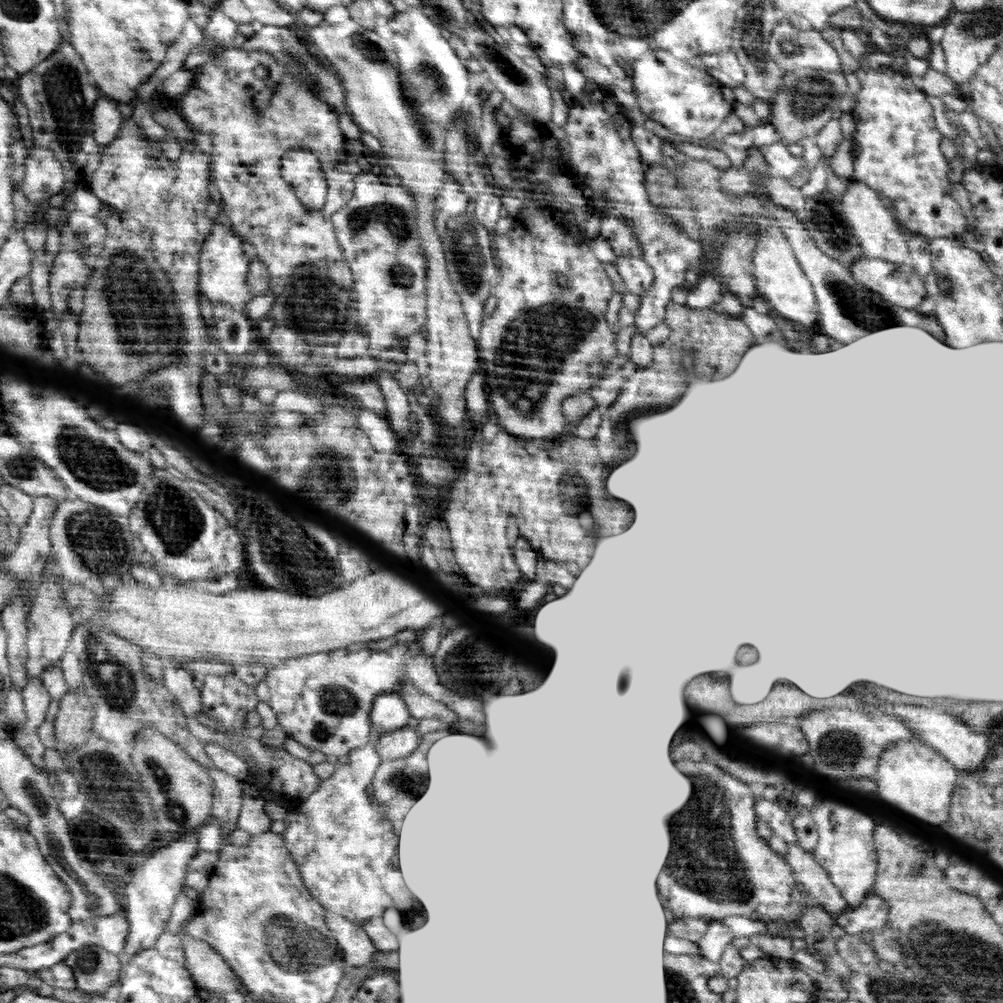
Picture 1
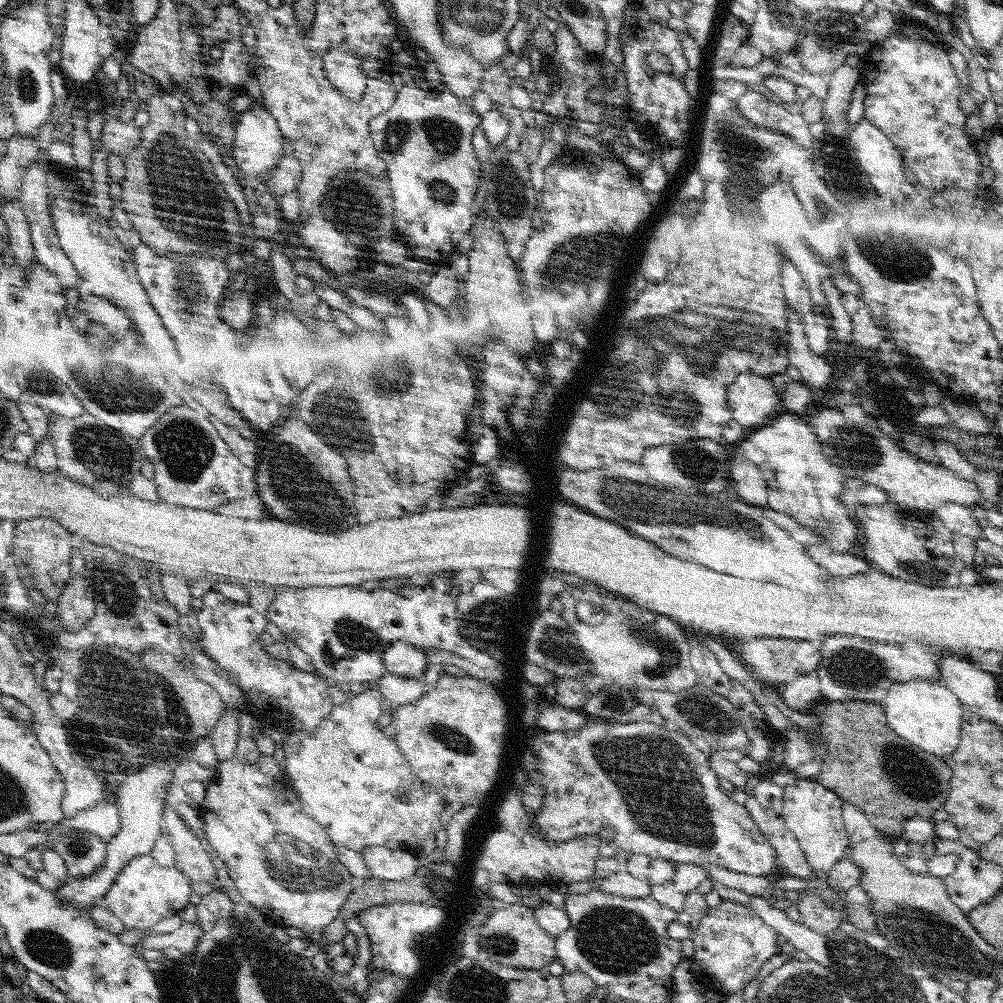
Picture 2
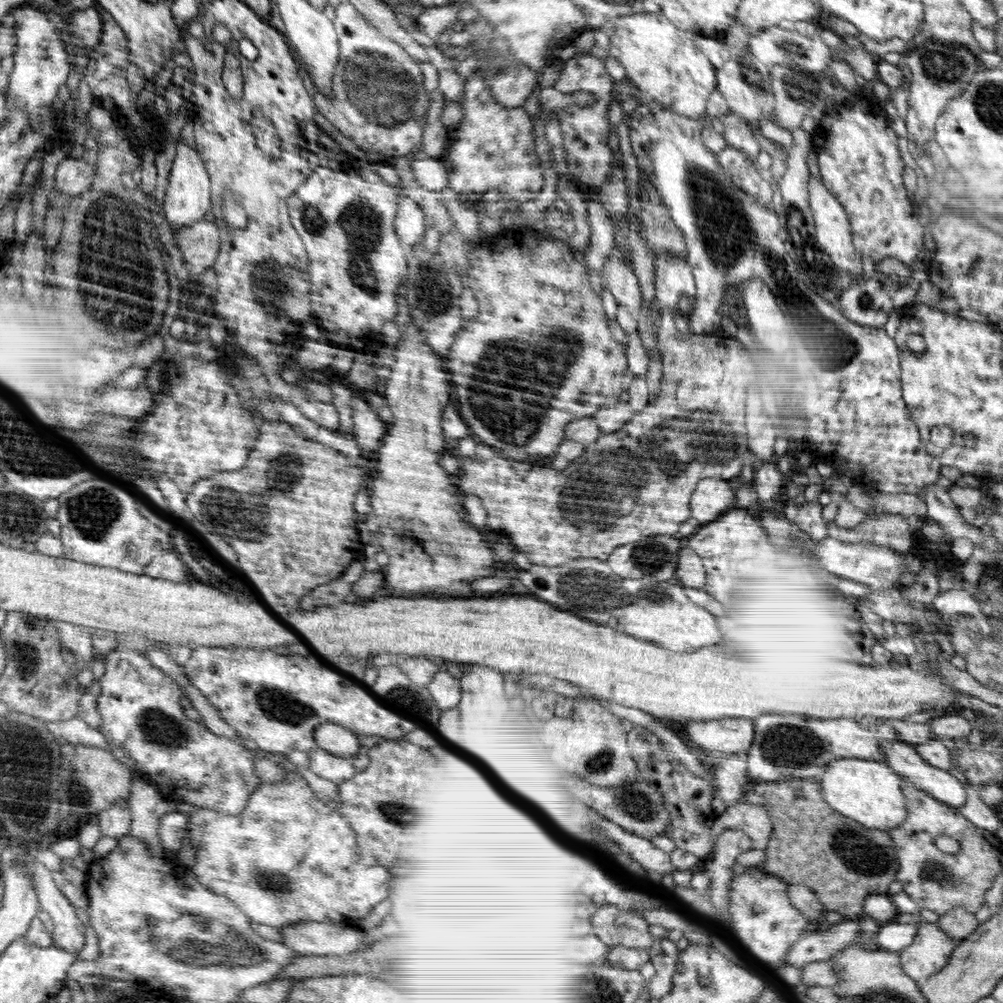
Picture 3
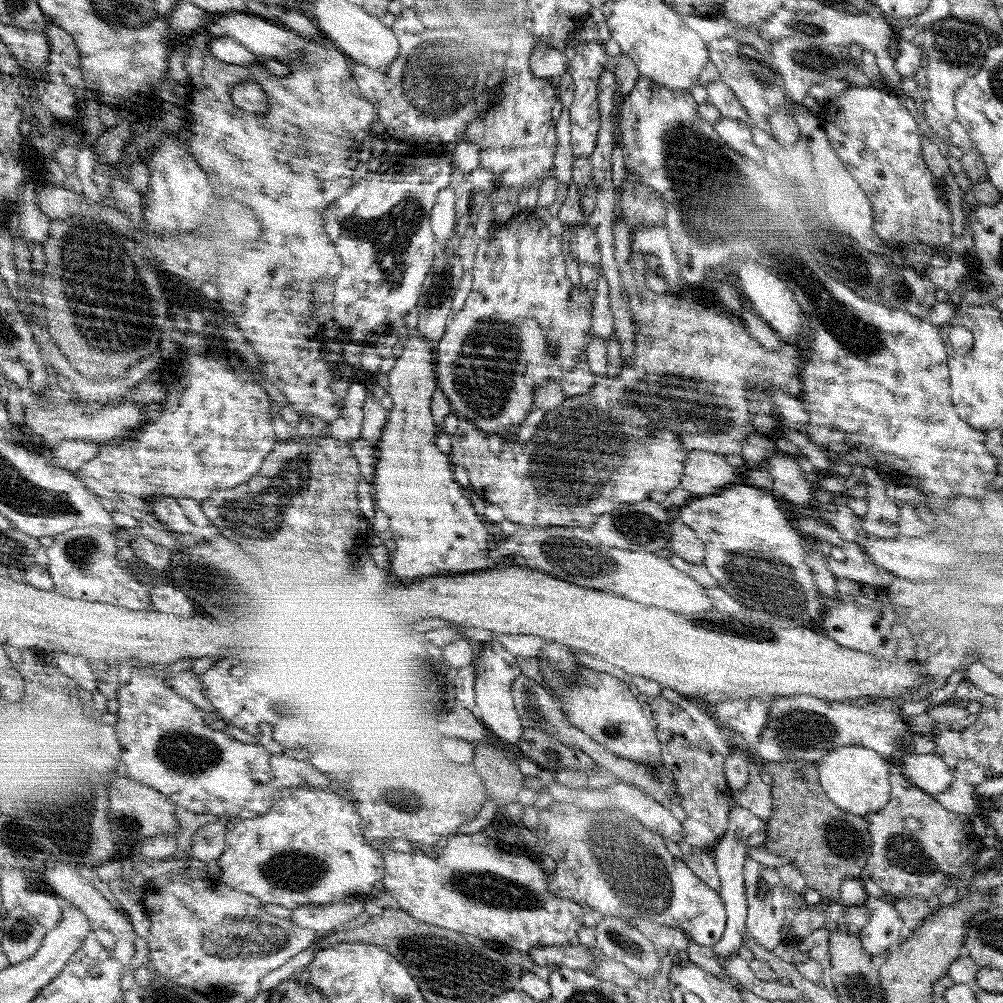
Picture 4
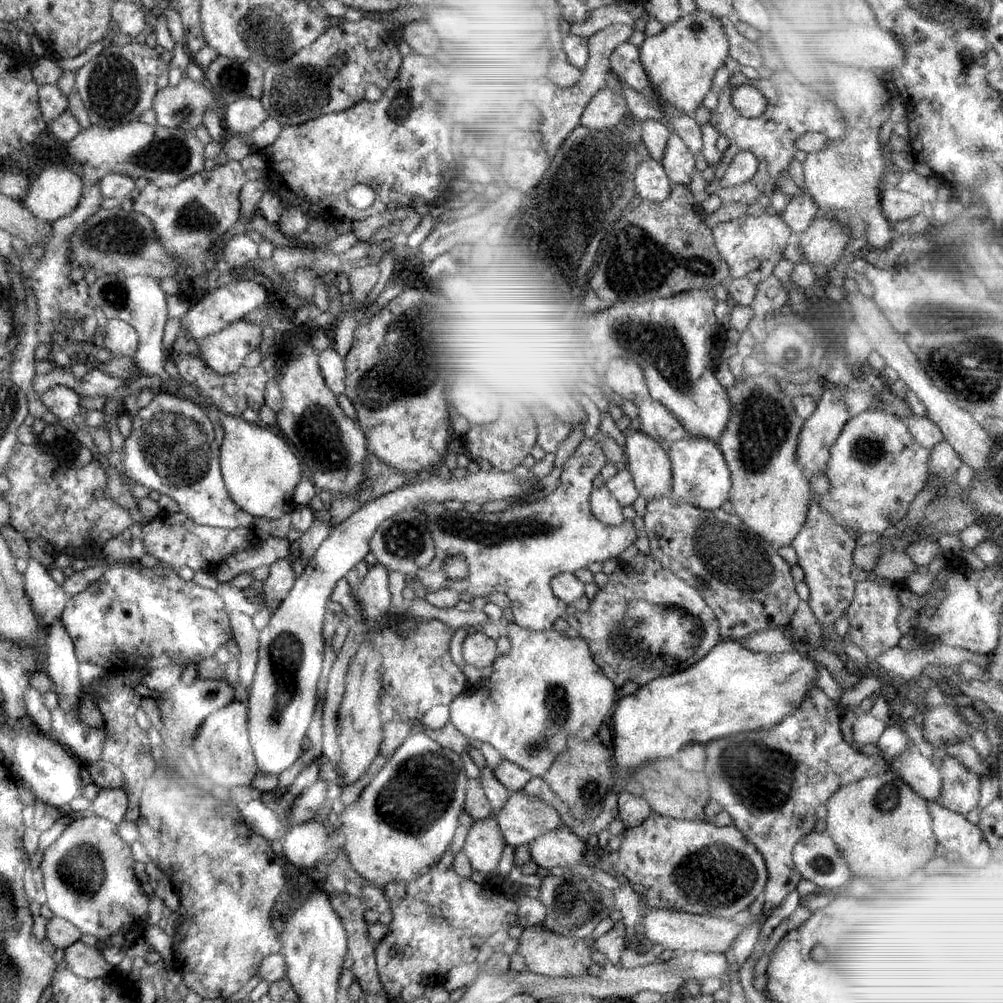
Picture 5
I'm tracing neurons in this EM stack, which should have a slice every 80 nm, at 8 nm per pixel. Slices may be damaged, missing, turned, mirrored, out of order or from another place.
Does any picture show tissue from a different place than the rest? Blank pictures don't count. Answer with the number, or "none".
5

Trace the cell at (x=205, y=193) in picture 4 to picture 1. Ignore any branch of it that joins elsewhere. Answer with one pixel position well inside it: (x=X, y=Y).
(x=224, y=269)

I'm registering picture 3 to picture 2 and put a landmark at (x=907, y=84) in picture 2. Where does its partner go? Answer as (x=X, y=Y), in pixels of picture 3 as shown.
(x=857, y=156)

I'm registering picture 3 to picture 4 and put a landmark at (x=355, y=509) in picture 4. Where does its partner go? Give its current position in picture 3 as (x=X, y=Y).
(x=345, y=520)

